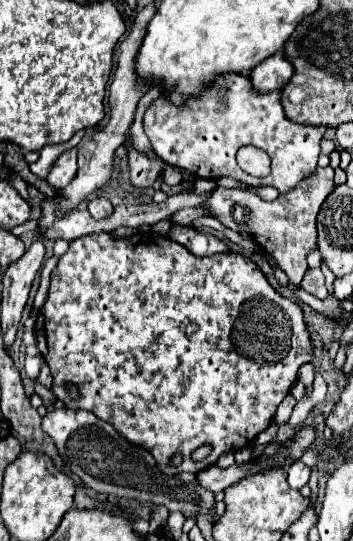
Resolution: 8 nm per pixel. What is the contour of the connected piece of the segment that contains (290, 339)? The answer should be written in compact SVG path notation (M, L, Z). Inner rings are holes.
M138 231L138 235L132 235L128 239L114 239L110 233L98 233L98 235L86 235L70 241L70 249L60 257L58 267L52 271L50 293L44 307L38 313L34 331L36 331L38 349L52 369L52 377L54 377L52 393L58 399L62 399L68 409L86 409L86 411L92 411L102 421L110 421L118 429L118 433L124 435L124 439L148 449L156 459L158 469L164 475L176 475L182 471L198 473L214 465L220 455L248 447L258 433L270 427L278 405L282 403L282 399L286 397L286 393L290 391L292 383L298 377L300 365L312 361L312 345L302 319L302 309L294 301L276 293L270 287L266 275L258 269L258 265L252 259L240 253L218 253L210 257L194 257L184 245L168 239L166 235L158 235L152 231ZM68 381L76 383L82 393L82 399L78 403L72 403L72 399L64 389ZM204 443L212 445L214 451L204 461L194 463L190 459L190 453ZM174 453L180 453L184 461L178 467L168 467L168 461Z

